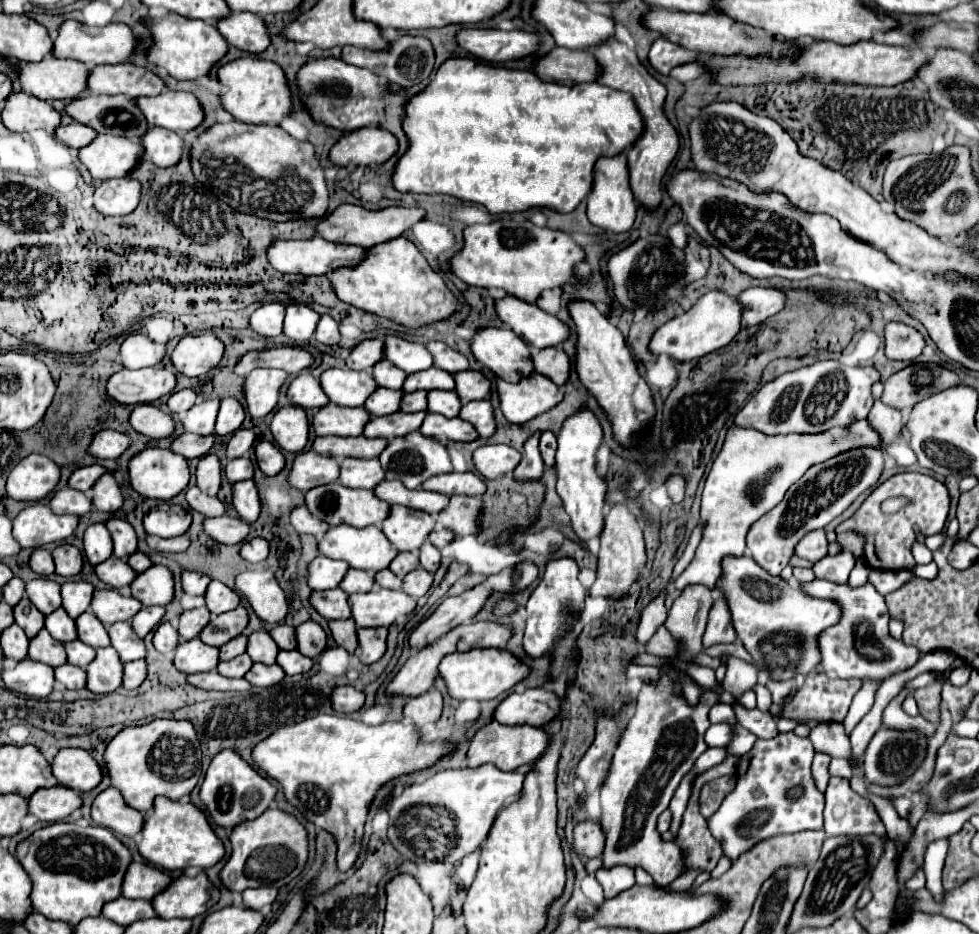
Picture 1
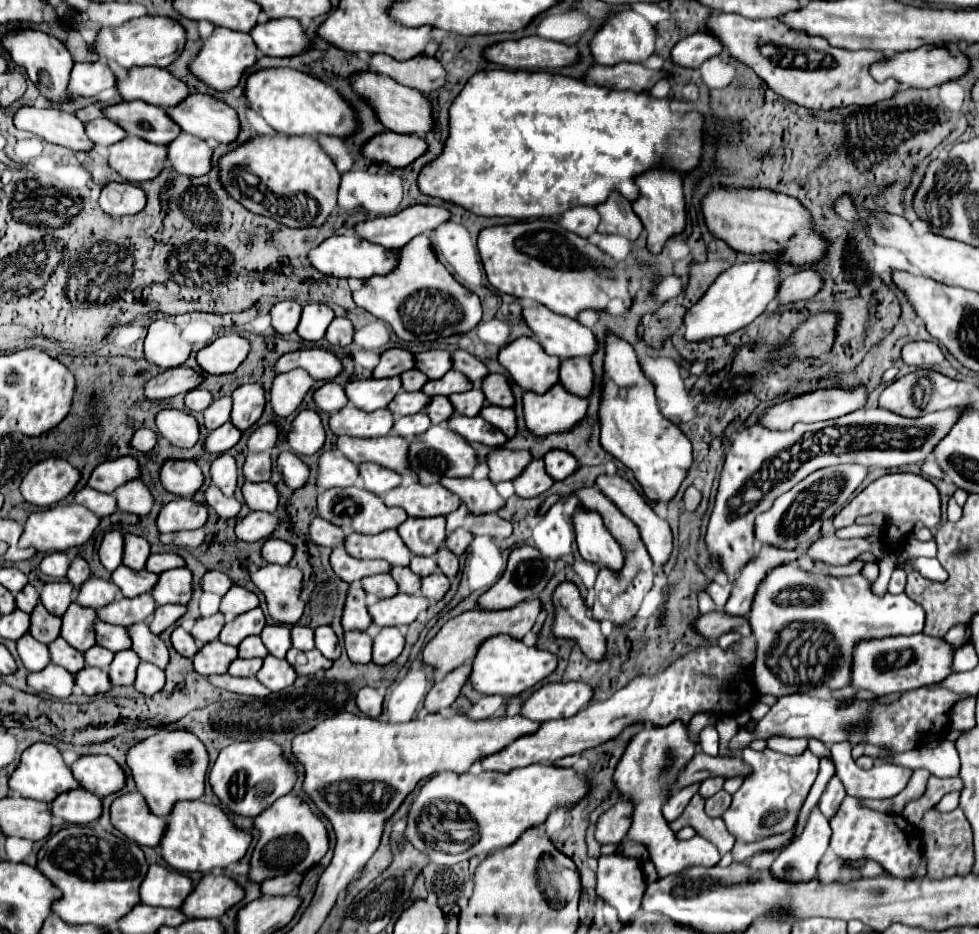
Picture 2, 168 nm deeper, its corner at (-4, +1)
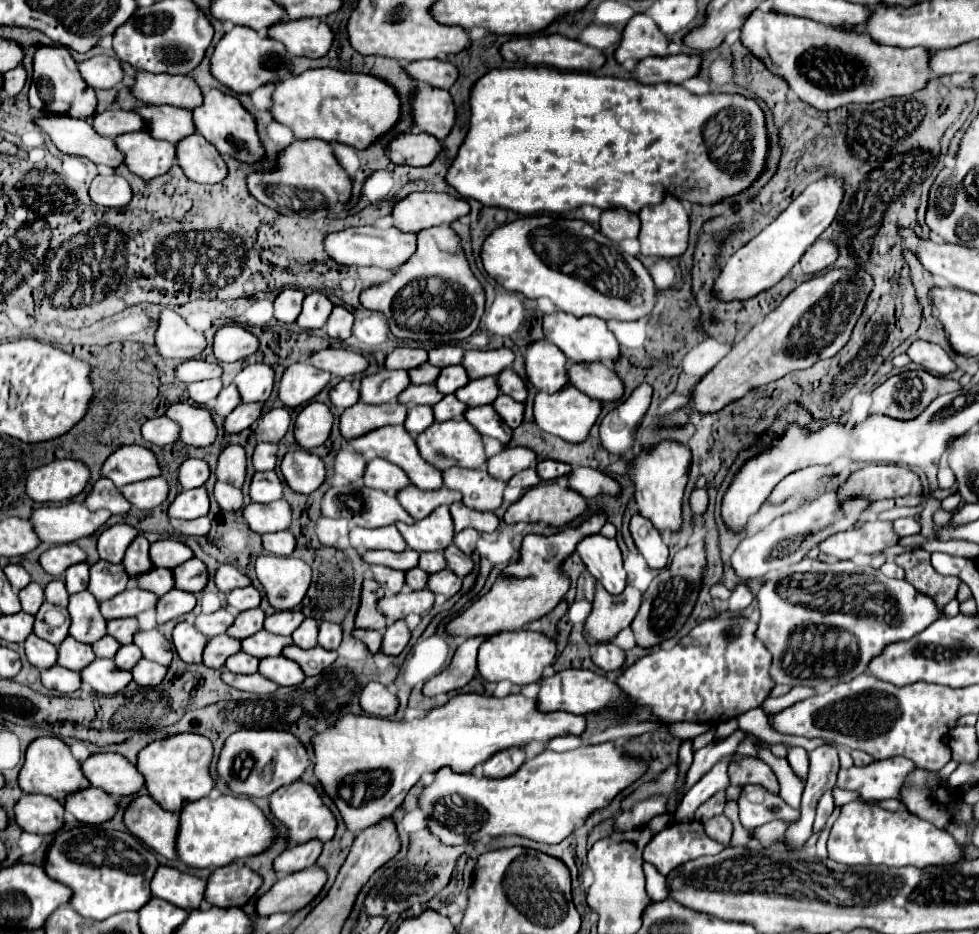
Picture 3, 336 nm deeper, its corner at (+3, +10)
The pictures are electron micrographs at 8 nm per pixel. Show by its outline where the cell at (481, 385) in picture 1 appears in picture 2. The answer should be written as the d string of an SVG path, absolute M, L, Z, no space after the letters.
M497 373L487 375L481 389L487 395L487 401L491 405L501 405L501 407L513 407L515 405L513 391L509 387L507 377L503 377L503 375L497 375Z

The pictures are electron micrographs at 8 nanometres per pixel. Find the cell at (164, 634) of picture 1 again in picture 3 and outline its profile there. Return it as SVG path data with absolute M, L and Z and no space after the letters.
M178 622L172 632L172 638L174 638L176 652L184 662L202 662L202 650L208 638L204 638L192 624Z

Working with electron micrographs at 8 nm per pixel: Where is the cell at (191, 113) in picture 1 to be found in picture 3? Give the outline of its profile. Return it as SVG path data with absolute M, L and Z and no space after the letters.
M206 90L204 102L192 110L194 114L194 126L196 132L202 134L224 158L238 158L242 162L256 162L262 158L262 146L260 138L256 134L256 122L254 116L244 110L244 106L238 102L238 98L224 94L220 90Z

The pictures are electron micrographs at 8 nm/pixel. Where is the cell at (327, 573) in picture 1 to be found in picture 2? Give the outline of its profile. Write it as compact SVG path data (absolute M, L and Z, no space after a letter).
M335 547L333 549L331 565L333 565L335 573L347 583L355 583L355 581L359 581L363 577L391 571L391 565L387 561L383 561L383 559L373 559L373 561L355 559L343 547Z

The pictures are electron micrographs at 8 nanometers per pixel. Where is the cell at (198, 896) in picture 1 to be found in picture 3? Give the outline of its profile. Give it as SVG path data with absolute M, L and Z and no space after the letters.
M236 864L216 868L206 884L204 900L212 906L244 906L248 898L260 888L262 878L248 866L238 868Z

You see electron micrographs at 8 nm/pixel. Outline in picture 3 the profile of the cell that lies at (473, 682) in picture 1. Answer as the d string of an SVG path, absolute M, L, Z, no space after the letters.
M530 630L498 632L482 642L478 650L478 672L486 682L510 680L516 686L524 686L538 682L544 670L554 662L554 656L556 656L556 642L540 632L530 632Z

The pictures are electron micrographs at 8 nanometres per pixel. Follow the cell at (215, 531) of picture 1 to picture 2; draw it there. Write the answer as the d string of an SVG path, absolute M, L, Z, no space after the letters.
M251 511L235 527L235 535L241 541L261 541L267 539L279 525L279 517L265 511Z

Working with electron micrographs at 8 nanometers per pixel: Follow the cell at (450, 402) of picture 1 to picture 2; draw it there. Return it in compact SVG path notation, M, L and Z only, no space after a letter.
M469 389L465 393L457 393L449 397L455 403L455 411L465 417L477 417L479 411L485 407L485 395L481 389Z

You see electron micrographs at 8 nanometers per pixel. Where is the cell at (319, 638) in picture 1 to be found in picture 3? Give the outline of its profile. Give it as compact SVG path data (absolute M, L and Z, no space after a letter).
M320 622L318 628L318 644L326 650L336 650L340 646L342 640L342 628L340 624L332 624L332 622Z

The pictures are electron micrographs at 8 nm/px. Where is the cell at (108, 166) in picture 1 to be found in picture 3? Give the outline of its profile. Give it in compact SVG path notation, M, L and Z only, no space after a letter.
M146 130L128 132L124 136L118 136L116 148L124 154L124 166L132 174L138 174L144 180L152 180L174 164L176 158L176 146L166 140L152 138Z

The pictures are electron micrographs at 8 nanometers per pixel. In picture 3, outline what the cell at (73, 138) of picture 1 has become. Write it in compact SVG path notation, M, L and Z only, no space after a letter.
M112 108L112 110L104 110L102 114L96 114L92 118L92 128L100 136L116 138L116 136L126 134L126 132L142 130L144 128L144 120L136 112L126 112L126 110Z

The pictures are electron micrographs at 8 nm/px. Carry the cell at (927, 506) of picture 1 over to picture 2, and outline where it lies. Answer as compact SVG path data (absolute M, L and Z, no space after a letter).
M889 473L879 477L877 481L873 481L871 485L867 485L857 497L853 497L835 517L833 517L833 525L837 529L847 527L849 523L855 523L855 519L859 515L869 515L869 513L887 513L889 521L887 521L887 533L883 543L891 545L893 549L897 549L907 533L915 527L915 523L923 523L925 527L935 527L939 525L941 519L941 503L939 503L939 491L935 489L933 483L929 483L929 479L921 477L921 475L913 475L913 473Z

